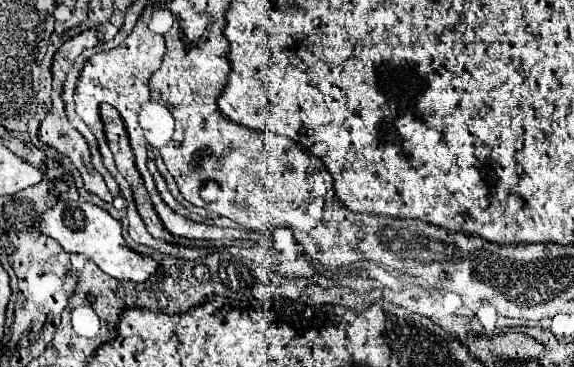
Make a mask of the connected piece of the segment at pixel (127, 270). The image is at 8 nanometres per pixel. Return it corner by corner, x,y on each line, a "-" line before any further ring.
60,201
52,209
42,215
40,231
52,239
56,239
64,251
68,253
82,253
92,259
106,275
122,279
122,281
146,281
150,275
156,273
160,263
150,257
144,257
124,245
122,237
122,223
114,219
108,211
96,207
94,203
86,201

